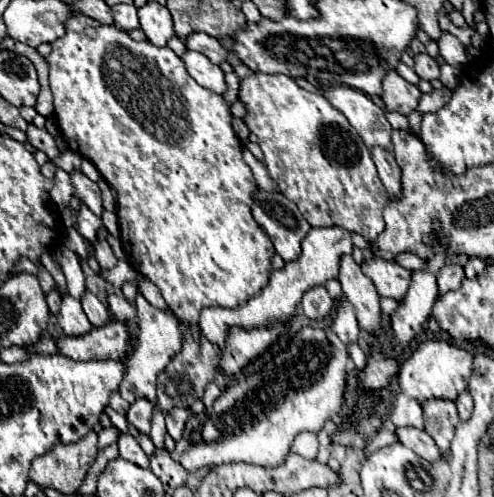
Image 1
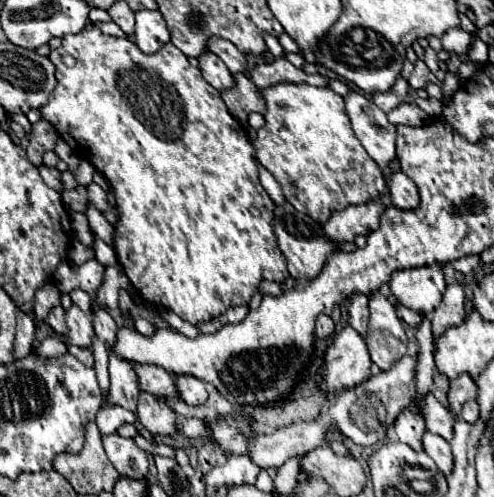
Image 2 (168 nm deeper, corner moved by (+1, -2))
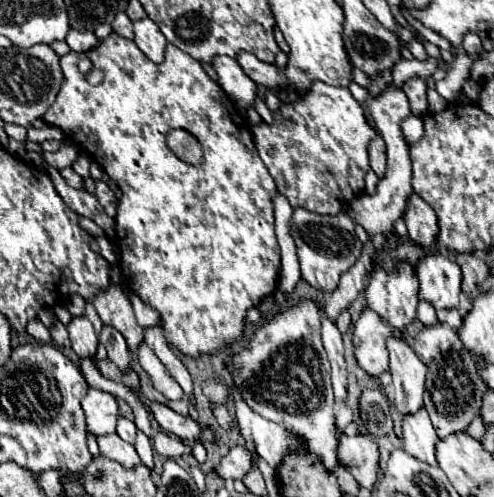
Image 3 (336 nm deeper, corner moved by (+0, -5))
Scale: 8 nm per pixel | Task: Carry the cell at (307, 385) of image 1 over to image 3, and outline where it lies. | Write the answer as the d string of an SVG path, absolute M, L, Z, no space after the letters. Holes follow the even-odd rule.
M366 308L354 326L354 352L358 364L370 376L380 376L388 370L386 340L390 336L398 336L408 342L408 332L404 328L384 322L380 314L376 314L372 308Z

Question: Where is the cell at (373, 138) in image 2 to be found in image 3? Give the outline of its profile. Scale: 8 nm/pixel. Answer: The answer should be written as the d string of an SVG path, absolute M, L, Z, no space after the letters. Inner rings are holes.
M376 136L370 142L368 152L370 152L370 166L372 166L372 170L376 172L378 178L384 178L384 170L386 170L386 146L384 146L384 140L380 136Z

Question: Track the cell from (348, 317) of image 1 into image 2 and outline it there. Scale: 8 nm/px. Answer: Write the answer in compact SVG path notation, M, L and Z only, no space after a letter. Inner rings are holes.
M353 295L351 297L351 305L349 305L349 325L359 331L359 335L365 333L367 329L367 297L365 295Z

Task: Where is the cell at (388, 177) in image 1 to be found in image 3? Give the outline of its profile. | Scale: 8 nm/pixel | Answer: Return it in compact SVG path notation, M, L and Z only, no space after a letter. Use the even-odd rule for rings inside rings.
M412 194L412 198L408 200L406 224L408 224L410 238L416 244L420 244L424 248L432 248L432 242L436 242L438 218L436 218L432 206L426 204L418 194Z

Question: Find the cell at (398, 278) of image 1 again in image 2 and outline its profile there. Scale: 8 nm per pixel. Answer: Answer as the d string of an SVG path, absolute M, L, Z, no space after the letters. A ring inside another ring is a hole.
M431 265L395 271L395 275L391 275L389 287L401 305L417 313L427 313L441 303L445 291L443 269L439 265Z

